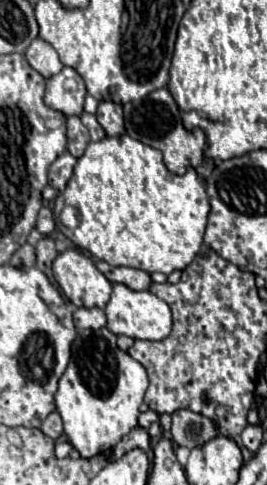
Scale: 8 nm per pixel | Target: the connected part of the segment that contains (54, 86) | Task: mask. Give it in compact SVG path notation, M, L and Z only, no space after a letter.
M64 67L60 73L46 79L44 103L64 113L66 117L82 113L84 97L86 97L86 85L72 67Z

